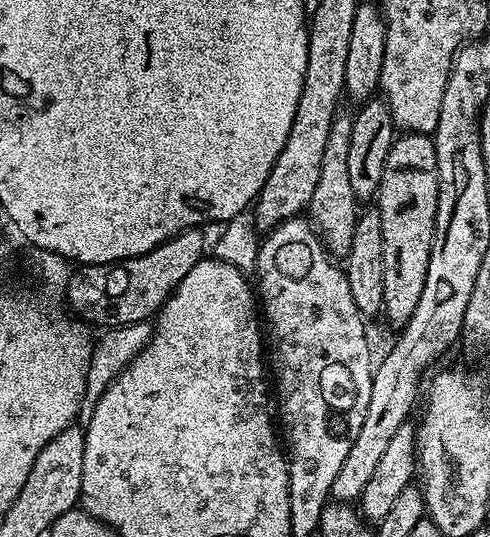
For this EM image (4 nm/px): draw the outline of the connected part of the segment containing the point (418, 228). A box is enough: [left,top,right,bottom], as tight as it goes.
[377,133,440,325]

